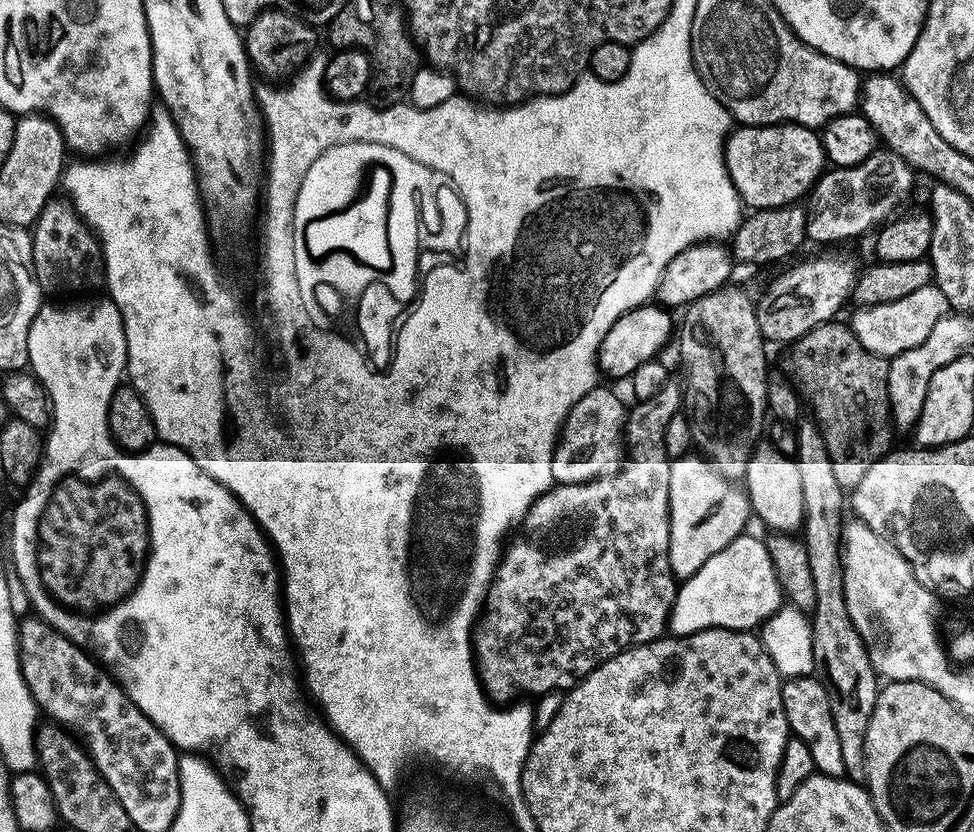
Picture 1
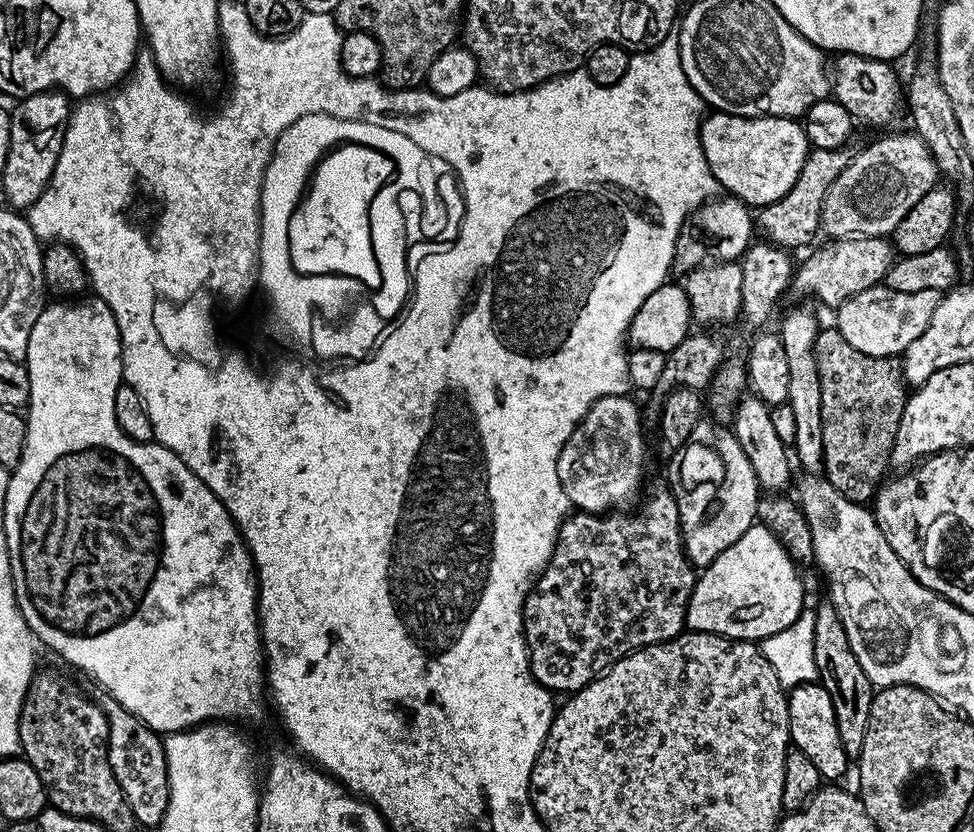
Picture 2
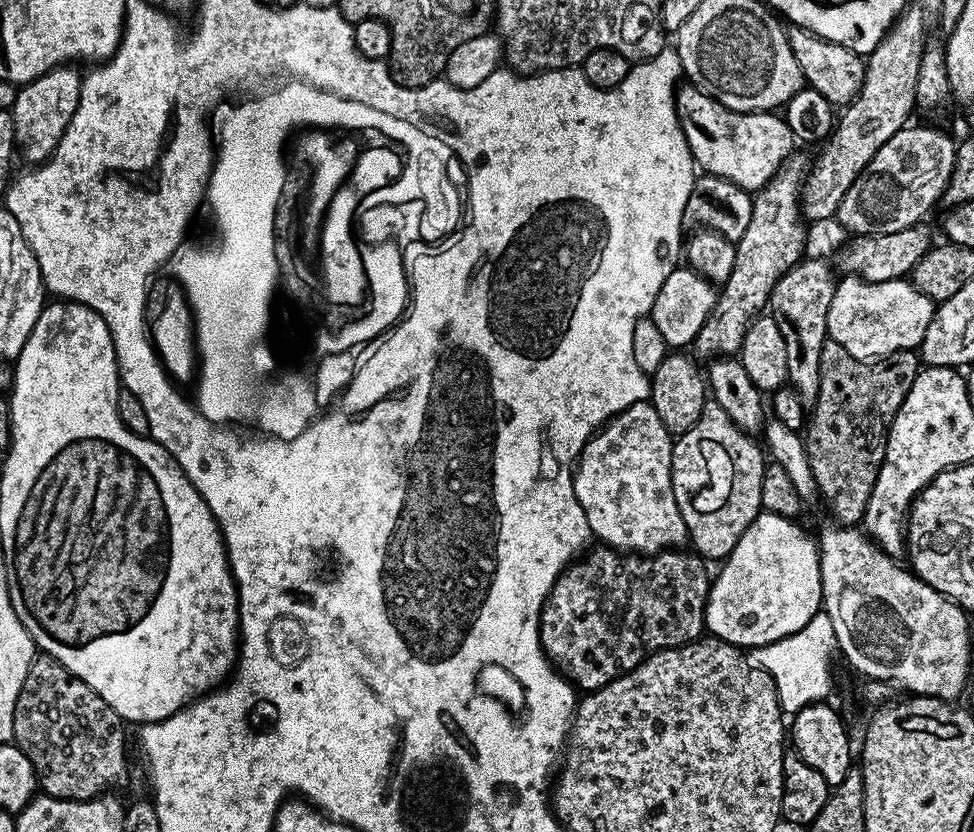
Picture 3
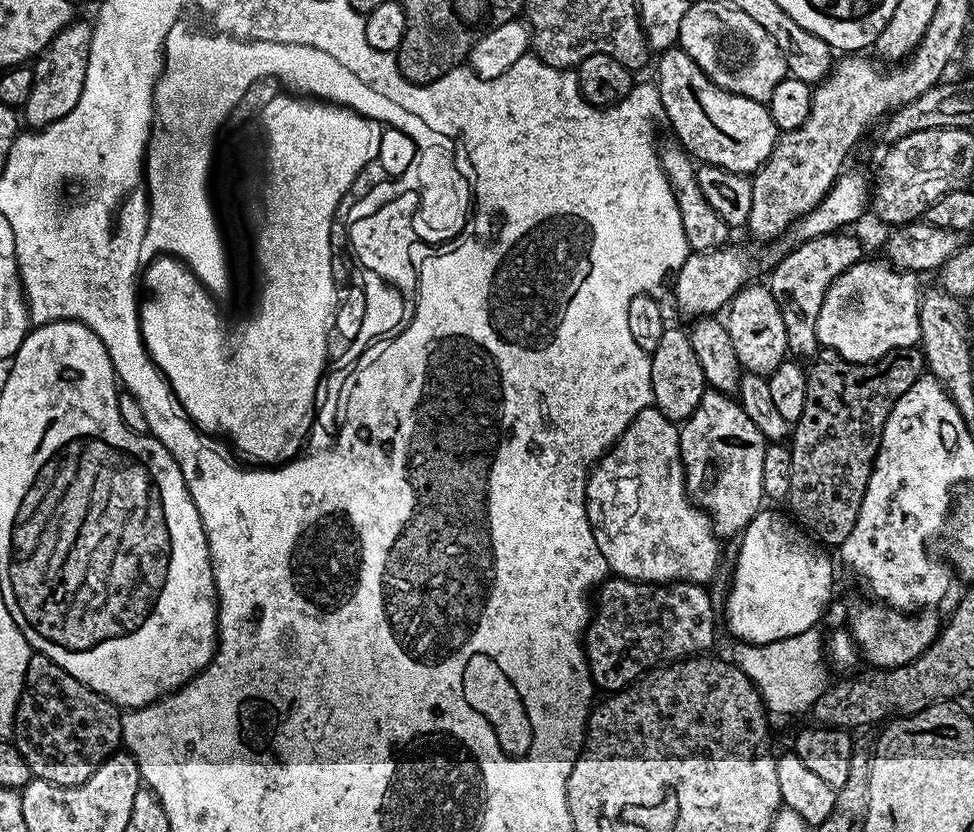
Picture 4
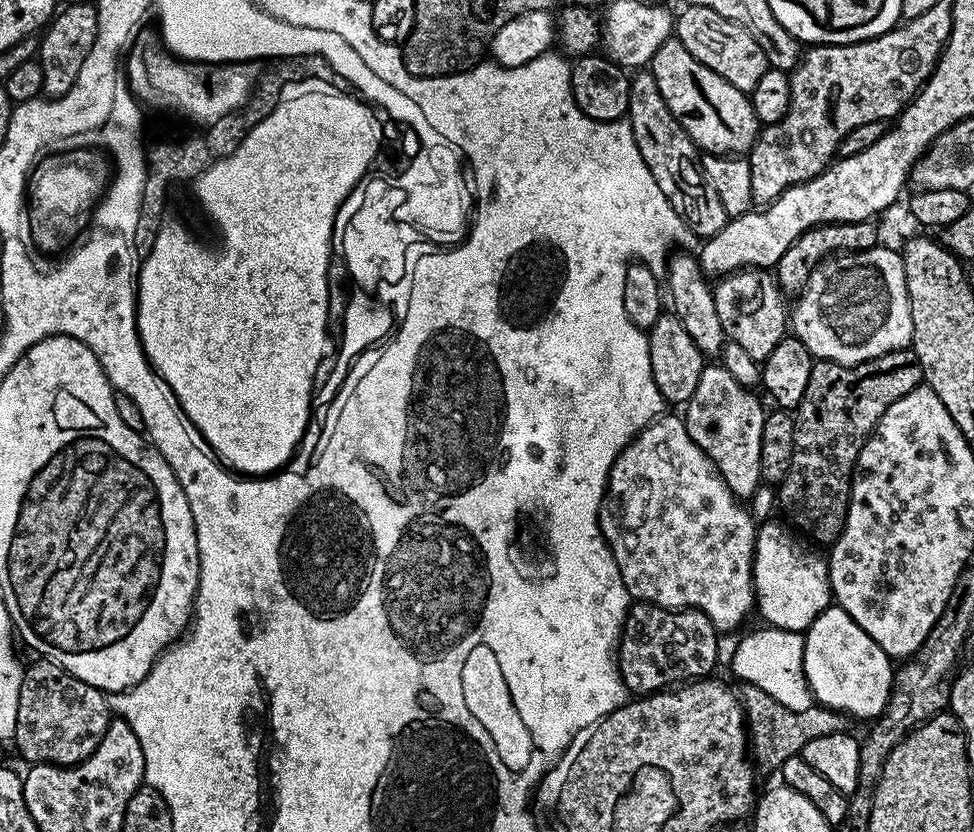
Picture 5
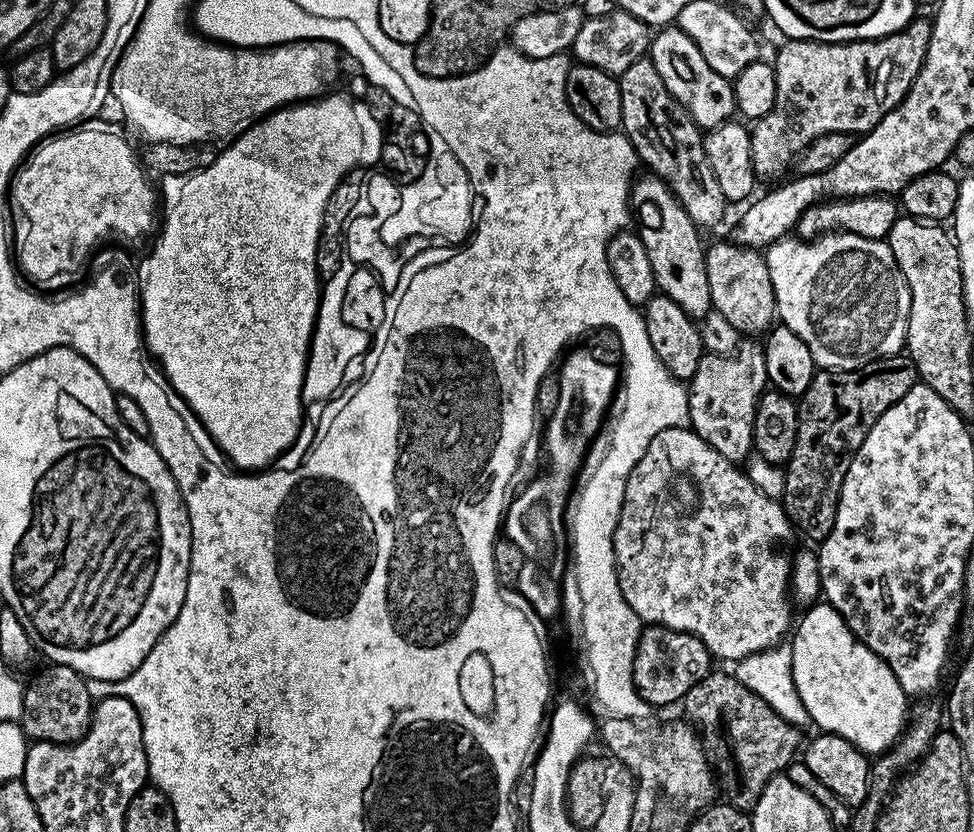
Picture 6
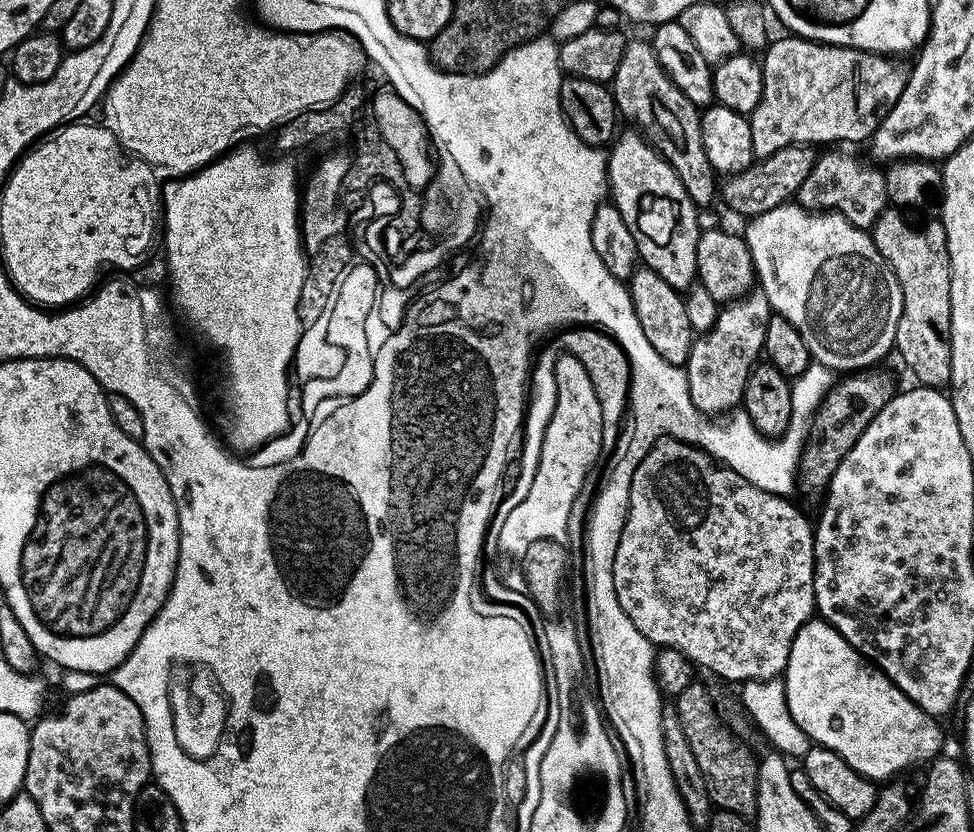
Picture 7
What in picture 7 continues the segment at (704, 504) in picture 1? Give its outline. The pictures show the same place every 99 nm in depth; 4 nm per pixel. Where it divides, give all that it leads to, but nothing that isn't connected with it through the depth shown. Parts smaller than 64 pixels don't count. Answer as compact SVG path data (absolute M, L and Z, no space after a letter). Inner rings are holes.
M752 290L743 299L725 303L712 329L699 333L693 339L686 365L688 389L694 406L698 406L698 410L705 416L715 418L727 414L743 401L748 375L761 359L766 326L773 315L766 294Z

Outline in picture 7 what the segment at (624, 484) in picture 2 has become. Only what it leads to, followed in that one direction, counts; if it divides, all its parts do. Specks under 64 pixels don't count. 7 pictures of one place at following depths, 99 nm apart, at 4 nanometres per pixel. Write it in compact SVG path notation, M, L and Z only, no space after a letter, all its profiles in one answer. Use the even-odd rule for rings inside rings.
M665 438L642 458L638 470L634 470L634 478L630 482L628 495L628 513L622 526L622 534L618 542L618 550L614 554L614 594L618 594L618 606L634 622L634 626L648 639L653 646L674 648L683 653L693 665L709 668L716 676L724 680L774 680L783 673L790 658L790 646L798 634L798 630L808 620L813 619L816 612L816 595L814 594L814 574L816 559L814 558L814 524L807 520L792 505L791 499L775 496L739 476L734 470L721 466L708 453L703 452L695 444L687 444L684 440Z

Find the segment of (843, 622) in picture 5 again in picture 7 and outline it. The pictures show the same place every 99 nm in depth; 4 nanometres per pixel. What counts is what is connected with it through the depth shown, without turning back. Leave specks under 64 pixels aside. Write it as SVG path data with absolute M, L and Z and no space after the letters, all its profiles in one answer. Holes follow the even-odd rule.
M823 618L808 620L798 630L790 646L788 665L782 673L786 702L794 722L803 730L813 745L834 750L858 774L873 782L888 782L904 774L907 768L915 764L921 766L941 755L944 736L940 733L941 721L922 710L903 692L886 673L875 664L864 659L859 652L838 634L833 624L827 624Z

